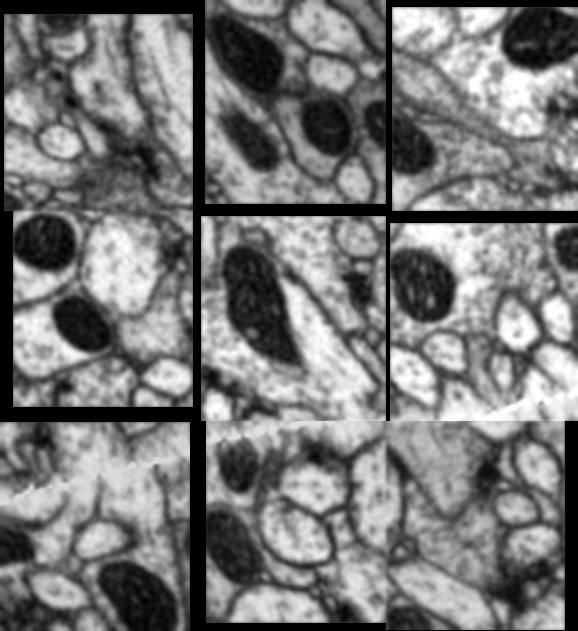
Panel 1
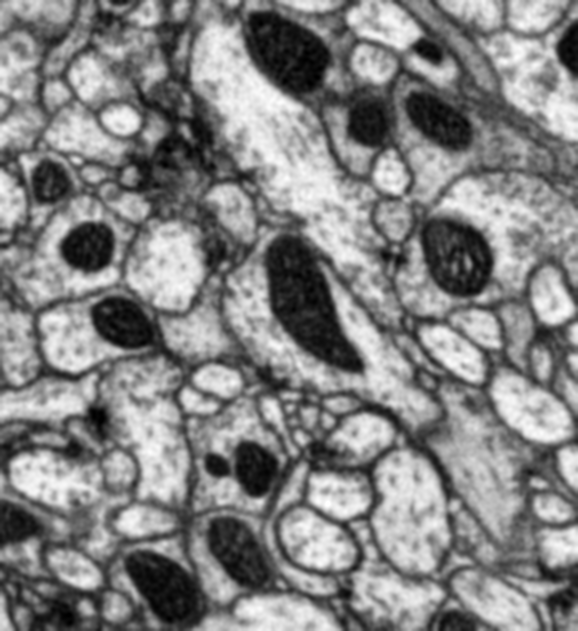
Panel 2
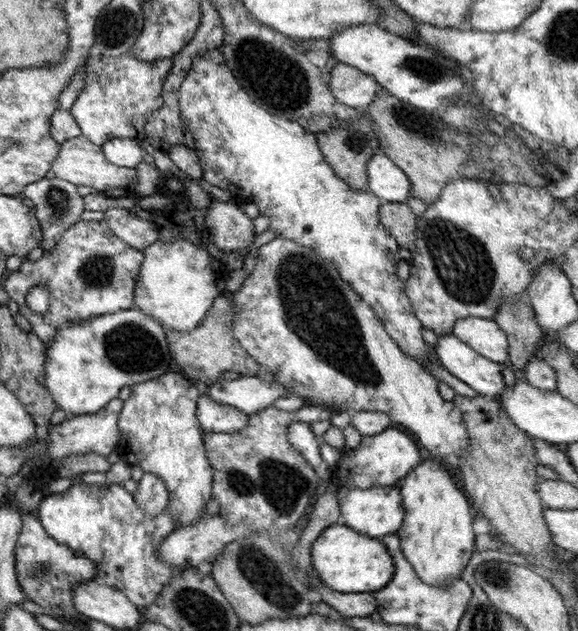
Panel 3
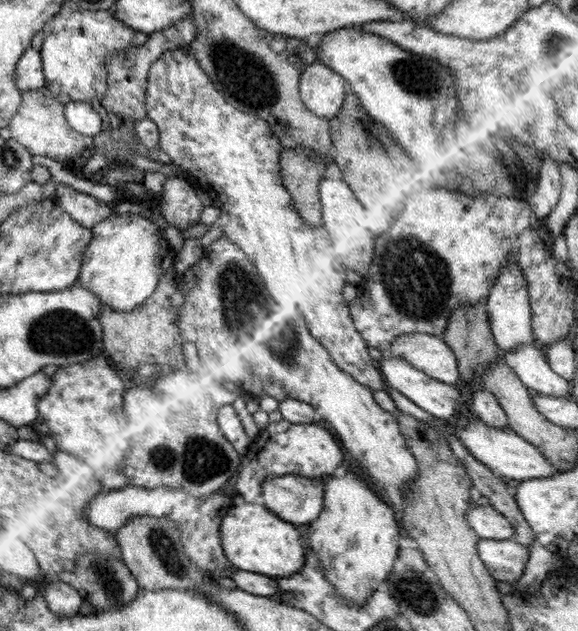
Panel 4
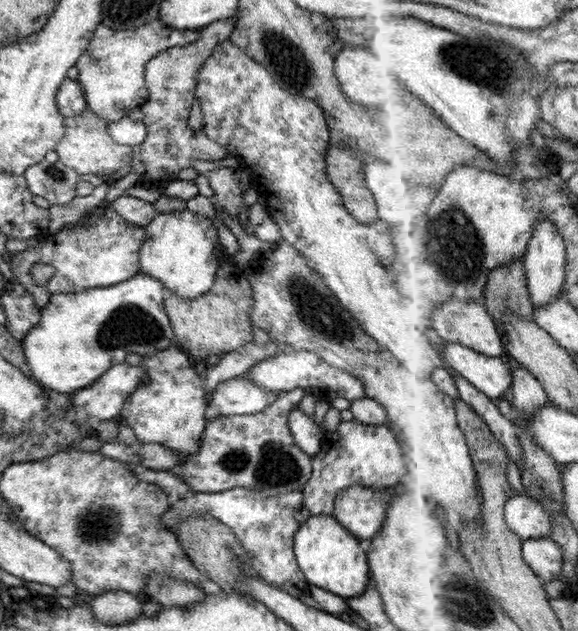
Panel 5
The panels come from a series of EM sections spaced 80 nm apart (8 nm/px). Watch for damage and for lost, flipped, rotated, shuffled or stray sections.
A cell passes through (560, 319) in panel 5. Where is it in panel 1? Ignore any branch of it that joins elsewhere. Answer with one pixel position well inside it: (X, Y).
(562, 363)

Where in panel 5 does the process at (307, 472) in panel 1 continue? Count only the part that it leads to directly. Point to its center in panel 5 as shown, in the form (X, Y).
(361, 511)

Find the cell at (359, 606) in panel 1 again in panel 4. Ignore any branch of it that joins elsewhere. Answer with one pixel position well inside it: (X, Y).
(308, 591)

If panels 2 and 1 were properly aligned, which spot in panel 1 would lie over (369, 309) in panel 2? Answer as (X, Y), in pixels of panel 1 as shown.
(336, 329)

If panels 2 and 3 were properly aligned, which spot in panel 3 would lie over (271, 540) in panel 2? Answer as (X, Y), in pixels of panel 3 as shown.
(301, 563)

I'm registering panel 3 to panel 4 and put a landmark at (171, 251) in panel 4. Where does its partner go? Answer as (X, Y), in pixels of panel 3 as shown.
(227, 272)

